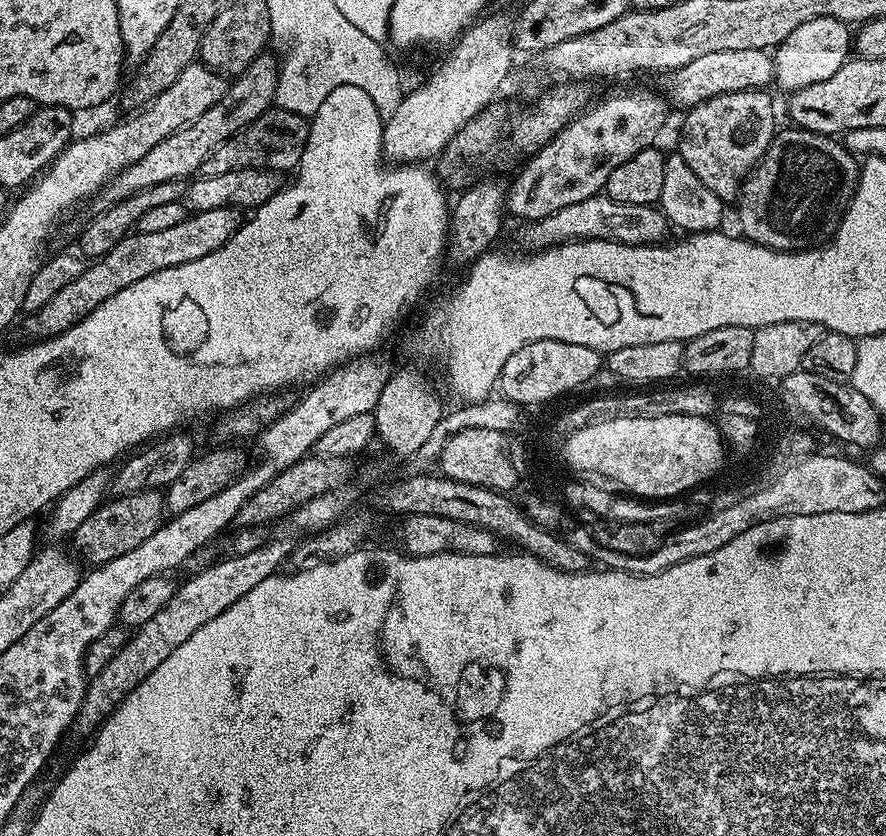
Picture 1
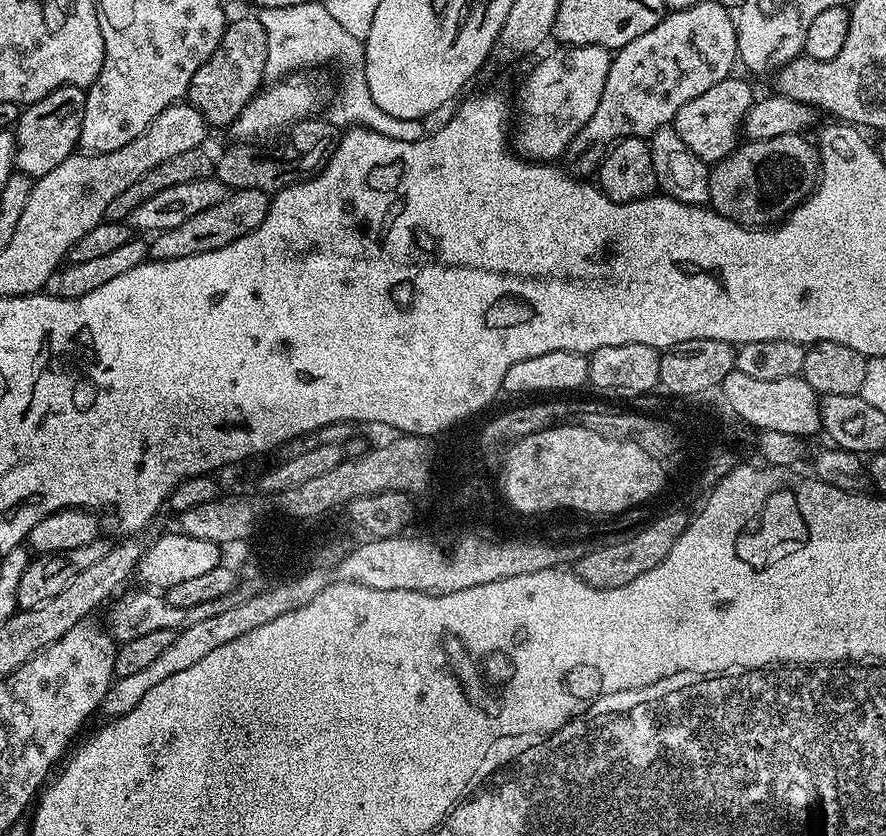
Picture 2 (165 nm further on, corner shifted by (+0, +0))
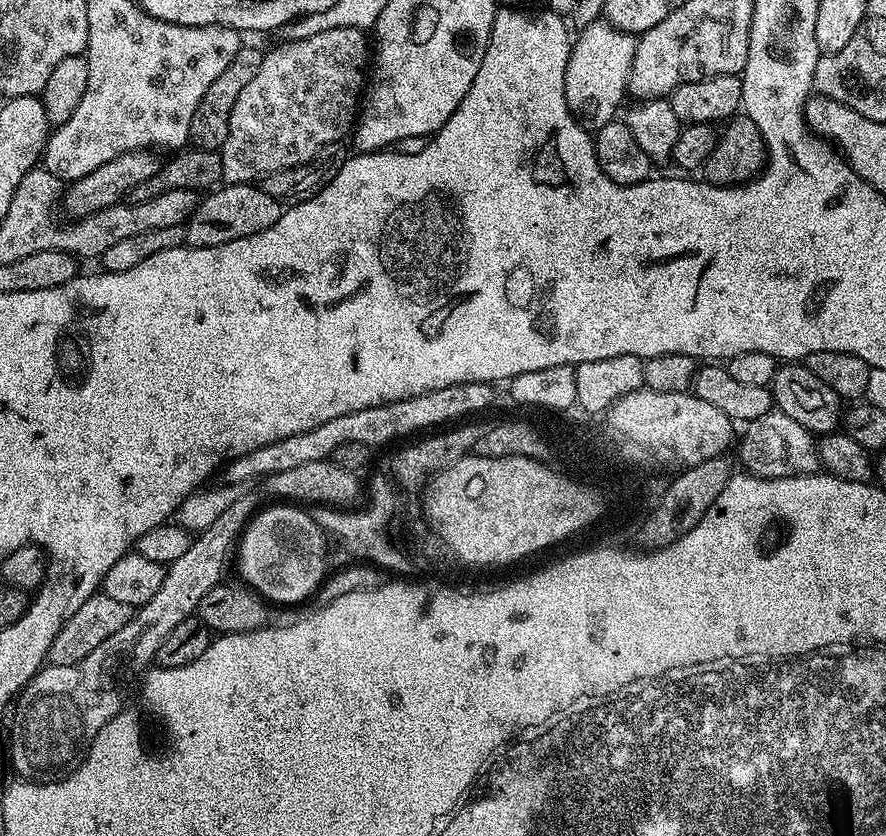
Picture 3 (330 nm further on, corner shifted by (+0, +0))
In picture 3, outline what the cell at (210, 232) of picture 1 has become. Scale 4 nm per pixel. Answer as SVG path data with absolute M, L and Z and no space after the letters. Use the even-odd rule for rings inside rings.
M225 183L209 191L197 203L192 216L186 221L187 247L213 248L229 244L238 238L246 238L250 234L258 234L262 230L270 230L270 226L278 222L281 211L280 203L270 198L270 194L266 194L263 187L256 184Z

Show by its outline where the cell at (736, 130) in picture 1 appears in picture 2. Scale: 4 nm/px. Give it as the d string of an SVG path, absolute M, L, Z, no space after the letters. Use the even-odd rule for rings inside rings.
M736 79L718 82L718 86L710 86L710 90L686 102L686 106L678 110L674 121L678 138L682 138L682 142L686 142L686 146L690 146L690 150L694 150L694 154L698 154L698 158L709 166L725 160L741 143L744 119L754 103L751 86Z

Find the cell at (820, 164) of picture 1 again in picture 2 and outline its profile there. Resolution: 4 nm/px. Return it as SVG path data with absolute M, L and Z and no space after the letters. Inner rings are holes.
M795 132L782 134L782 138L766 138L741 143L725 160L711 165L708 181L710 194L708 204L711 211L730 218L744 228L766 228L775 226L788 217L793 210L808 199L816 190L820 178L820 153L817 145L807 140L807 135Z

